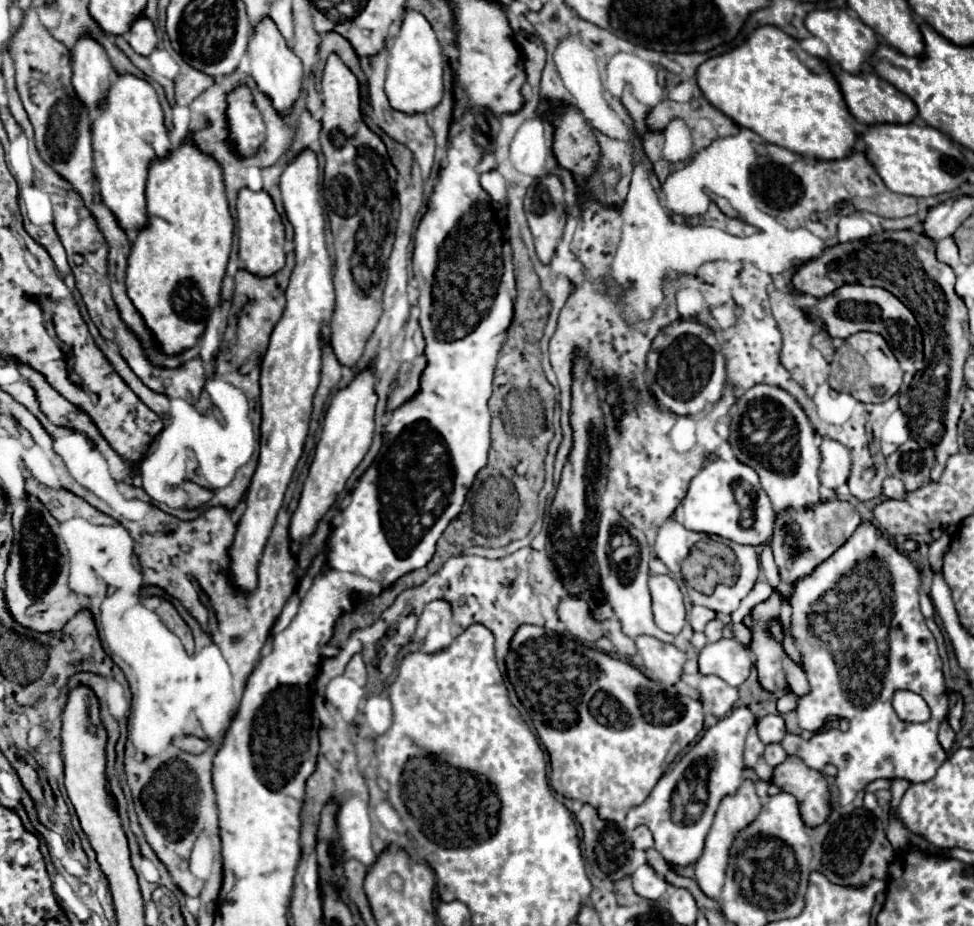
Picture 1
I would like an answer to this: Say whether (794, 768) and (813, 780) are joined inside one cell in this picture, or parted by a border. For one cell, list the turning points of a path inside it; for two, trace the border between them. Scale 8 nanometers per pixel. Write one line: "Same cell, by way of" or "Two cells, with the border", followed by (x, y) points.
Same cell, by way of (801, 782)

